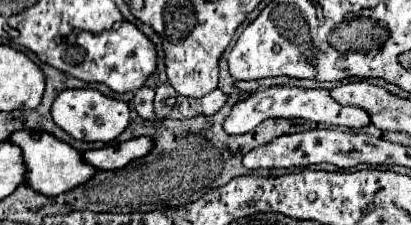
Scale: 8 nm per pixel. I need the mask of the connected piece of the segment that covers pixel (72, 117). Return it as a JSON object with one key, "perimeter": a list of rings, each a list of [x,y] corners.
{"perimeter":[[[64,89],[52,105],[52,117],[54,117],[56,125],[62,127],[74,139],[108,143],[108,141],[116,139],[128,127],[130,107],[126,101],[106,97],[96,89]]]}

